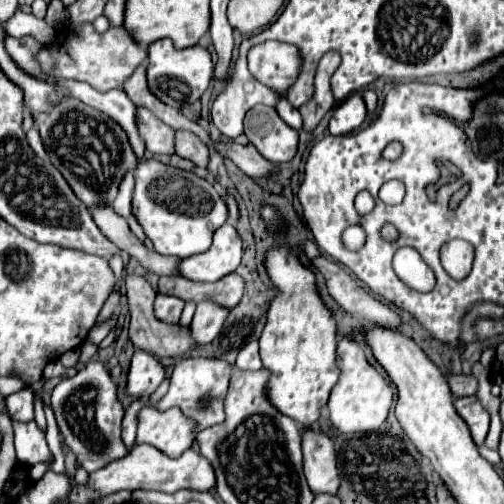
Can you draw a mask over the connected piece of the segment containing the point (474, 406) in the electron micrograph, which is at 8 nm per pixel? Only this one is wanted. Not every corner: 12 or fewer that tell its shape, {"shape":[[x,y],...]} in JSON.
{"shape":[[475,395],[455,399],[473,441],[483,445],[491,421]]}

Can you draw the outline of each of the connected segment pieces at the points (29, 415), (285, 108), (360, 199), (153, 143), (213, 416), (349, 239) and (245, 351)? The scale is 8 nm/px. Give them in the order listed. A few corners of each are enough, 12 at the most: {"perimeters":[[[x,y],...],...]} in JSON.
{"perimeters":[[[27,385],[5,397],[9,415],[33,419],[33,389]],[[279,97],[275,109],[289,127],[301,129],[301,115],[287,97]],[[368,191],[358,193],[355,208],[359,214],[370,213],[375,200]],[[137,107],[137,131],[153,155],[171,155],[173,129]],[[183,359],[157,409],[179,407],[199,423],[225,421],[231,365]],[[361,226],[344,231],[345,248],[357,251],[364,245],[366,235]],[[259,341],[247,343],[239,351],[239,369],[261,369]]]}

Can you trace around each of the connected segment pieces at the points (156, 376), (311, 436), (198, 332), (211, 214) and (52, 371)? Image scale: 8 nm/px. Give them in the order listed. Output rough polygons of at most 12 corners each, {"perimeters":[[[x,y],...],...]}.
{"perimeters":[[[137,349],[127,377],[133,397],[149,397],[163,383],[165,365]],[[301,431],[303,467],[313,493],[337,493],[333,441]],[[197,303],[191,337],[211,343],[227,317],[215,303]],[[155,159],[133,213],[157,253],[207,251],[229,215],[209,181]],[[51,361],[43,369],[45,379],[71,377],[75,367],[65,367],[61,361]]]}

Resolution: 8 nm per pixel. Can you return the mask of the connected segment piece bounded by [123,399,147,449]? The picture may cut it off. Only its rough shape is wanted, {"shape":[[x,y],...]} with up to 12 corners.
{"shape":[[135,399],[123,417],[123,441],[135,445],[139,411],[145,399]]}

